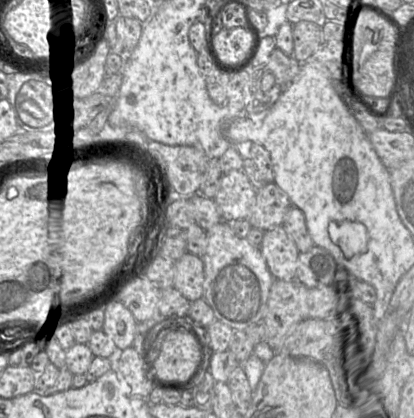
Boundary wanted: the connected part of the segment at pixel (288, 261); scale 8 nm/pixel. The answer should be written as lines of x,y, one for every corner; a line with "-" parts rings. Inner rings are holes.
282,225
264,231
259,248
275,280
295,280
300,252

